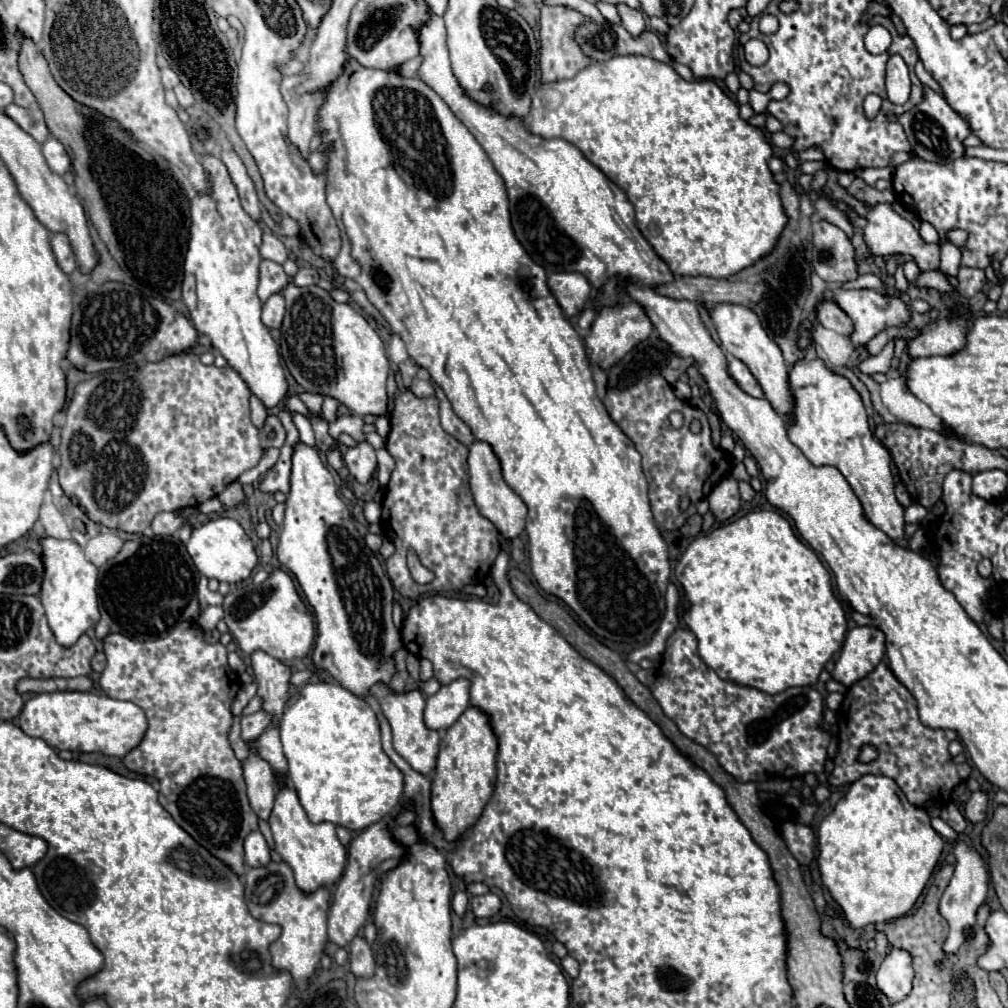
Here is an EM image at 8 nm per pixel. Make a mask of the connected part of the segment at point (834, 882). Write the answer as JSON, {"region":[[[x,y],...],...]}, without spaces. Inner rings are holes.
{"region":[[[863,775],[851,783],[845,797],[823,819],[819,827],[817,865],[821,881],[829,889],[833,901],[841,907],[843,917],[857,929],[869,923],[883,923],[911,911],[923,893],[943,851],[941,835],[931,827],[931,819],[923,807],[911,805],[899,785],[885,775]]]}

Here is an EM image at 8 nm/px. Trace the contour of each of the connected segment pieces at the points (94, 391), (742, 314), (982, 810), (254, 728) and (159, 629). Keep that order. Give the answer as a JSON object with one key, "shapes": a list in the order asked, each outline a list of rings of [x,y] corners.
{"shapes":[[[[183,351],[177,355],[169,355],[163,361],[157,363],[147,363],[139,369],[129,369],[129,371],[105,371],[105,373],[97,373],[91,379],[77,383],[75,393],[71,397],[71,403],[67,407],[67,423],[61,431],[61,445],[59,445],[59,455],[61,455],[61,465],[57,469],[59,473],[59,483],[61,489],[65,491],[65,495],[73,501],[73,505],[77,505],[91,521],[101,523],[109,529],[119,529],[125,533],[143,533],[153,517],[161,511],[179,511],[185,507],[197,507],[203,501],[217,497],[229,483],[233,483],[243,471],[253,469],[259,459],[263,457],[263,449],[269,447],[283,447],[285,443],[285,429],[279,421],[279,417],[269,415],[265,429],[259,431],[249,417],[249,397],[251,391],[247,389],[245,381],[231,369],[231,367],[215,367],[215,365],[203,365],[199,361],[199,355],[191,353],[191,351]]],[[[733,303],[715,305],[713,309],[707,309],[707,311],[717,329],[721,347],[727,349],[727,353],[735,355],[749,367],[749,371],[755,375],[755,379],[763,387],[765,397],[771,401],[773,409],[787,419],[787,409],[791,409],[791,397],[787,397],[787,363],[777,343],[771,341],[765,329],[761,327],[757,313],[753,313],[745,305],[733,305]]],[[[975,791],[969,801],[965,803],[965,817],[971,821],[971,823],[977,823],[977,821],[983,821],[987,817],[987,803],[989,803],[989,797],[985,791]]],[[[257,711],[253,715],[243,715],[241,717],[241,737],[245,741],[259,737],[265,729],[273,725],[273,715],[267,711]]],[[[141,537],[137,541],[125,541],[117,557],[109,559],[99,567],[99,611],[101,619],[95,625],[97,639],[103,639],[107,633],[123,633],[125,637],[137,641],[153,641],[165,637],[183,621],[197,621],[201,607],[197,601],[197,583],[199,571],[193,565],[185,545],[175,537]]]]}

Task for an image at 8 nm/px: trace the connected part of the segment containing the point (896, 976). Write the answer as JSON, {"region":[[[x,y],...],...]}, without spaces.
{"region":[[[893,947],[877,971],[879,989],[895,1003],[901,1001],[911,991],[911,981],[913,981],[911,955],[905,949]]]}

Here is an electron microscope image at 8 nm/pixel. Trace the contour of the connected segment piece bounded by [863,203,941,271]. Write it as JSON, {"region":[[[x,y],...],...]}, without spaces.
{"region":[[[879,203],[879,205],[871,207],[867,213],[867,221],[869,223],[863,229],[863,237],[873,255],[893,255],[893,253],[911,255],[921,271],[939,271],[939,253],[941,253],[939,245],[925,243],[921,239],[919,231],[907,219],[897,215],[889,203]]]}

